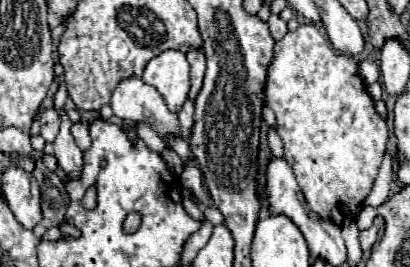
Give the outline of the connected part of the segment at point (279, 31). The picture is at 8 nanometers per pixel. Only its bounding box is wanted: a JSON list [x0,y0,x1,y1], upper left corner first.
[268,16,288,40]

